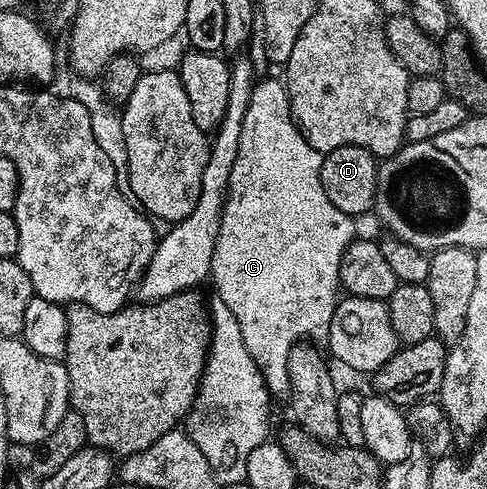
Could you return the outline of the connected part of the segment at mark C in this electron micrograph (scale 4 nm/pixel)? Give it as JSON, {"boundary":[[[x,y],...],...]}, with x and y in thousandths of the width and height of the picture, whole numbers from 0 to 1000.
{"boundary":[[[573,172],[559,184],[559,323],[509,323],[495,319],[480,327],[480,352],[472,352],[472,376],[468,378],[468,407],[456,434],[456,458],[448,466],[448,491],[439,507],[439,532],[431,562],[431,585],[437,585],[441,607],[464,613],[464,630],[480,638],[489,652],[489,665],[497,669],[497,695],[505,695],[505,720],[522,728],[522,744],[530,744],[530,761],[538,761],[538,777],[546,777],[550,804],[561,810],[591,806],[591,738],[595,720],[626,695],[641,695],[647,683],[671,685],[678,671],[678,654],[690,636],[694,603],[700,599],[698,542],[710,507],[733,485],[735,472],[727,456],[725,440],[702,434],[678,417],[678,401],[669,401],[669,384],[661,384],[661,335],[665,315],[649,307],[624,284],[608,252],[600,247],[595,231],[595,204],[591,202],[589,174]]]}

